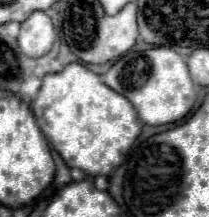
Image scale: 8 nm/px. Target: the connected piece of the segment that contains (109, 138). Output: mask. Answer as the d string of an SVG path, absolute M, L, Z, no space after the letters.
M80 62L68 64L62 72L46 74L30 106L40 130L66 166L80 168L88 176L108 176L116 170L142 130L134 106L130 106L122 94L110 90L98 74Z

